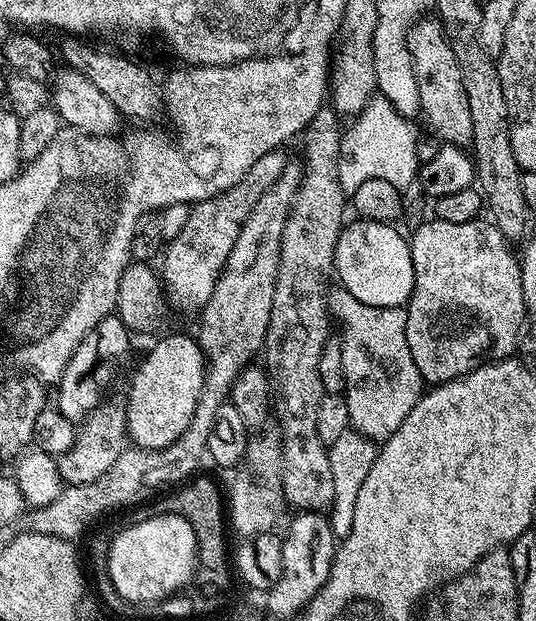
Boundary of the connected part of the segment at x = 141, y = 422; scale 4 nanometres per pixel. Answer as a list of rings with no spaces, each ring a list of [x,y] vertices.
[[[167,336],[151,348],[131,380],[127,398],[127,434],[137,448],[164,448],[173,443],[193,416],[197,394],[201,394],[205,361],[198,339],[191,336]]]

